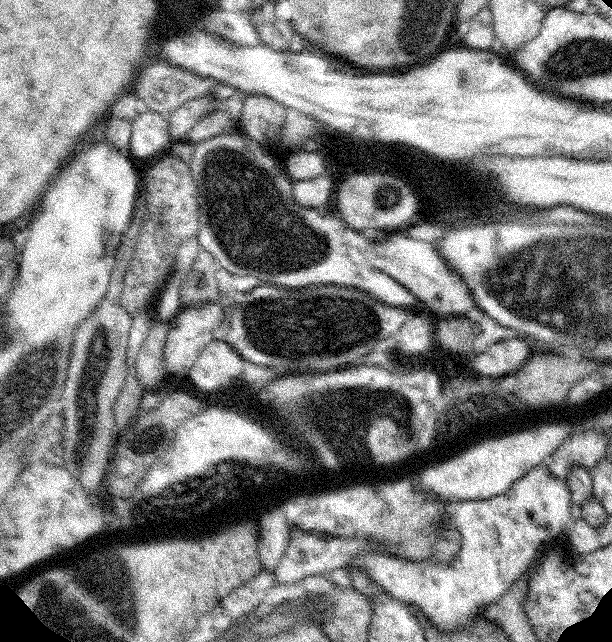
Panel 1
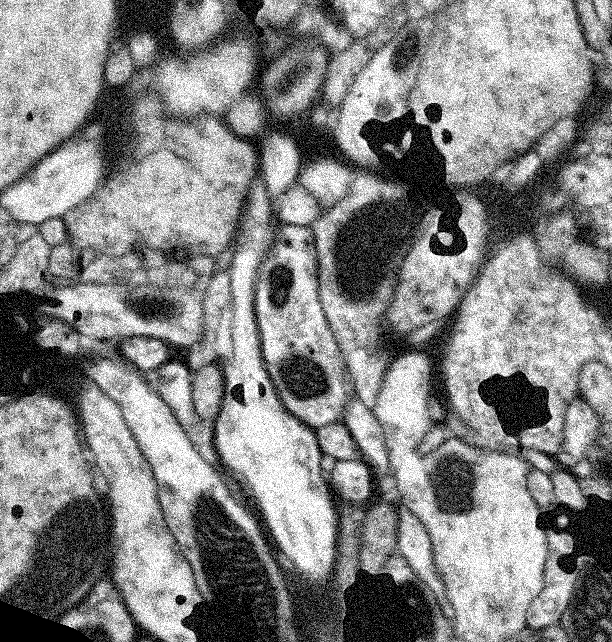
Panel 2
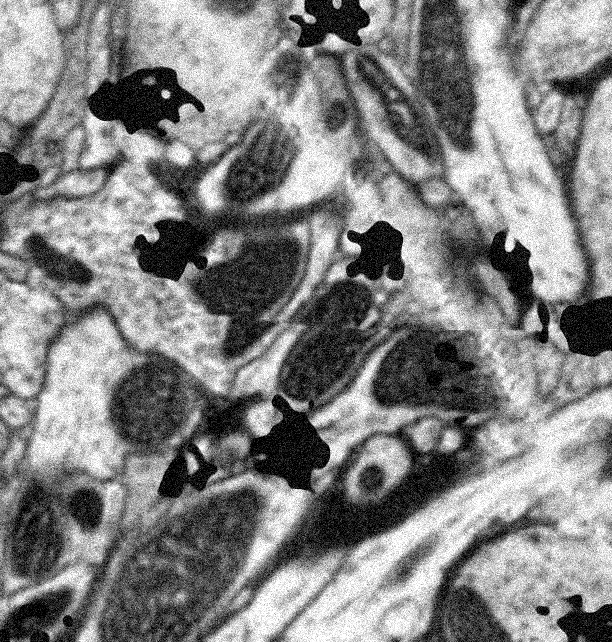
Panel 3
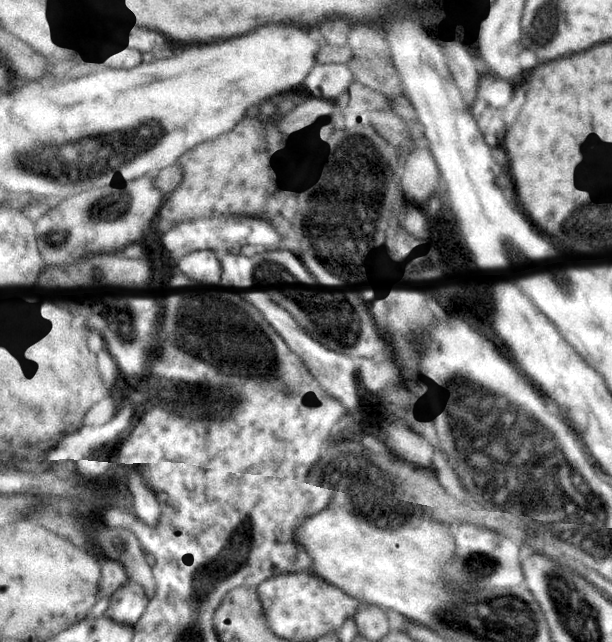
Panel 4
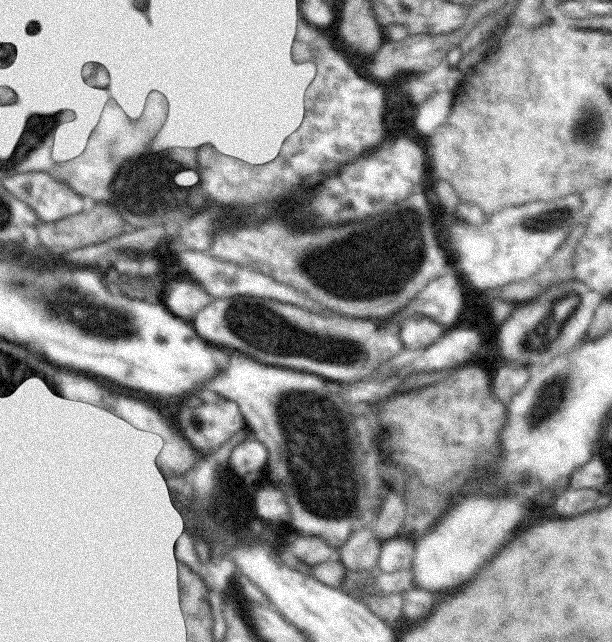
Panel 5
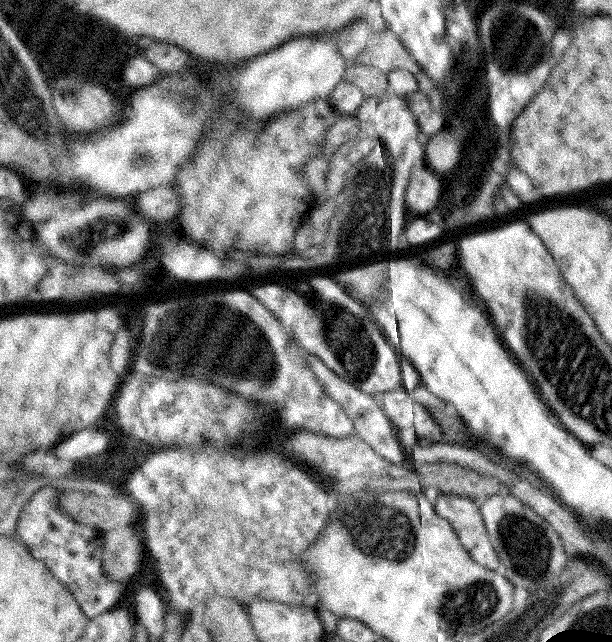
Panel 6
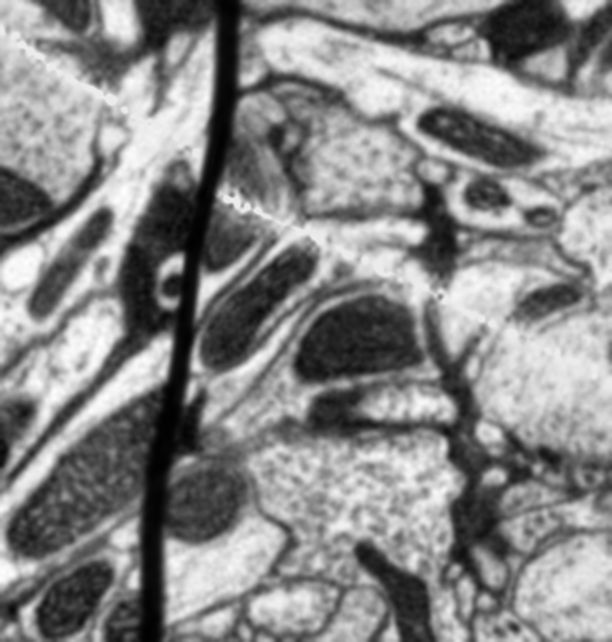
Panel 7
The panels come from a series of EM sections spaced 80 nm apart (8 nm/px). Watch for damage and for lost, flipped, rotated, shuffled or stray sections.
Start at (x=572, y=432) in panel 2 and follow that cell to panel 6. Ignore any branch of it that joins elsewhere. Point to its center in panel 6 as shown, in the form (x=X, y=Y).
(x=279, y=626)

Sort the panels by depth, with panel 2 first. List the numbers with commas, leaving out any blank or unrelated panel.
2, 6, 5, 7, 4, 3, 1

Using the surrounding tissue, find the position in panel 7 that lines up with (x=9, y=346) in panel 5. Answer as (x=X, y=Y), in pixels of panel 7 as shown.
(x=47, y=442)

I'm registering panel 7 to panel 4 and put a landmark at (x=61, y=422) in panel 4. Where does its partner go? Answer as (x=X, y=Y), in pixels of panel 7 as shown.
(x=518, y=436)

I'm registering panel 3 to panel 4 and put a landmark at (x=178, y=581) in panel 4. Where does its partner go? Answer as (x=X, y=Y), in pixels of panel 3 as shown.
(x=21, y=208)

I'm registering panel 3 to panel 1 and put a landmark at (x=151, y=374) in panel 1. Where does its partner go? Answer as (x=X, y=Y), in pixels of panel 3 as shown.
(x=369, y=172)

